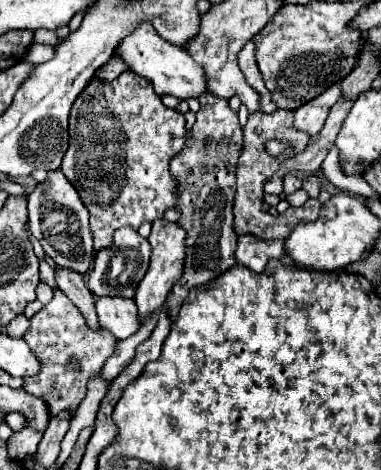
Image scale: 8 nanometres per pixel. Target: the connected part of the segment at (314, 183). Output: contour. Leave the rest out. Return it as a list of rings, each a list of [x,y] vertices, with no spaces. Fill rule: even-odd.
[[[313,174],[313,176],[307,176],[305,180],[303,180],[303,190],[309,194],[309,196],[313,196],[313,198],[317,198],[319,196],[319,190],[321,190],[321,176],[317,176],[317,174]]]

